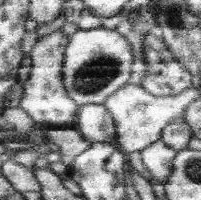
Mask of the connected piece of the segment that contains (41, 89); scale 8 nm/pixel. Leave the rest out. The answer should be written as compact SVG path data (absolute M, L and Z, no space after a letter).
M54 31L40 37L29 53L31 69L24 84L20 107L42 126L73 126L78 118L80 106L70 97L64 85L63 67L69 41L70 37L62 31Z

